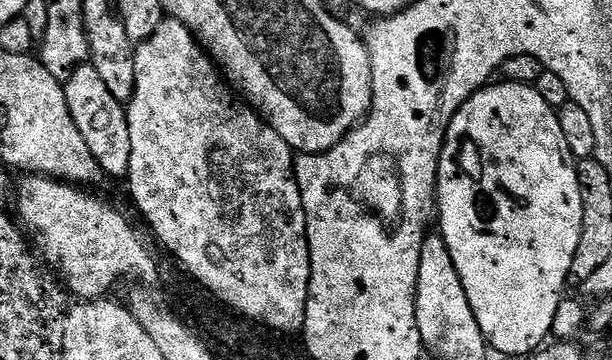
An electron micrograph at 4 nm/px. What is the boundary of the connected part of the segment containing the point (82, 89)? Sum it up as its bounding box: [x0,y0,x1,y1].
[63,64,130,179]

